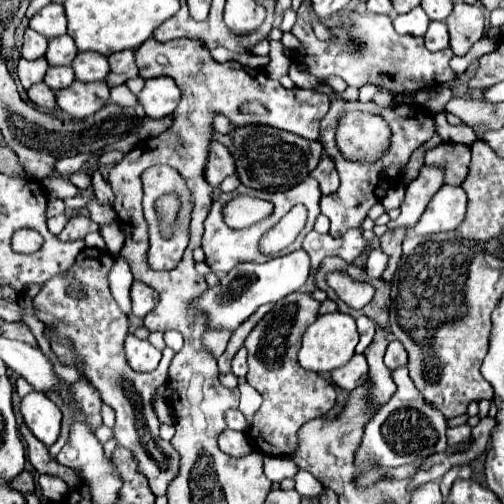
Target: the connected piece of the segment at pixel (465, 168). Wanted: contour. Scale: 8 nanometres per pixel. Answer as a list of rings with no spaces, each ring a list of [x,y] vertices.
[[[439,144],[425,154],[425,164],[441,168],[445,174],[445,184],[453,186],[461,186],[469,174],[469,160],[471,148],[465,144]]]

